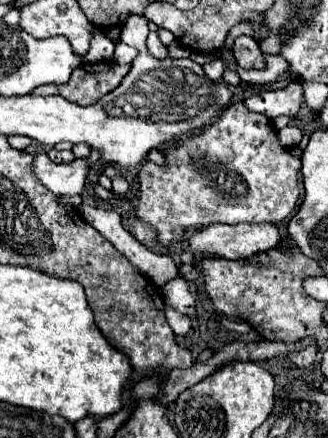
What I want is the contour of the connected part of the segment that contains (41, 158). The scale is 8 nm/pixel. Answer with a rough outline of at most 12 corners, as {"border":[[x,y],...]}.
{"border":[[35,155],[35,177],[55,195],[81,195],[95,159],[57,165]]}

